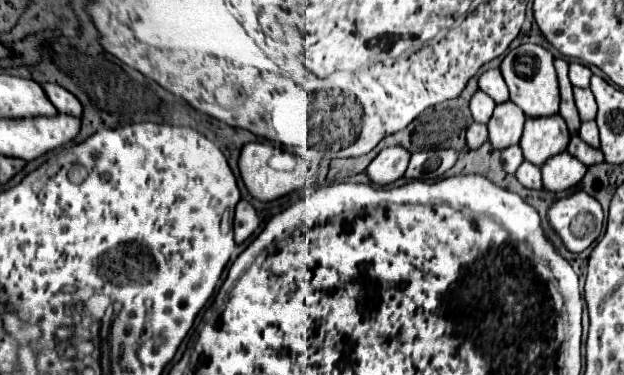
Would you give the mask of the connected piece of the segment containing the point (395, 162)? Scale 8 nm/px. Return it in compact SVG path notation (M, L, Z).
M394 146L394 148L384 148L366 168L366 176L378 184L378 186L386 186L390 182L396 182L398 178L402 178L406 166L410 160L410 152Z

